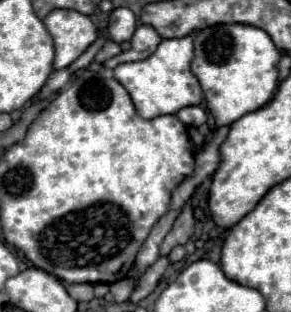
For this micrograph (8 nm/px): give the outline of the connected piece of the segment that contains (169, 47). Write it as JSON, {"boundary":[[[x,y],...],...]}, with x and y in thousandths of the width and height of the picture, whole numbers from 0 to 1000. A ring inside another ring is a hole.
{"boundary":[[[663,109],[601,125],[560,125],[533,170],[491,196],[416,202],[388,221],[395,253],[436,285],[457,317],[471,362],[491,381],[526,381],[540,369],[608,362],[629,343],[684,337],[698,317],[691,272],[677,247],[656,234],[649,208],[663,196]]]}

